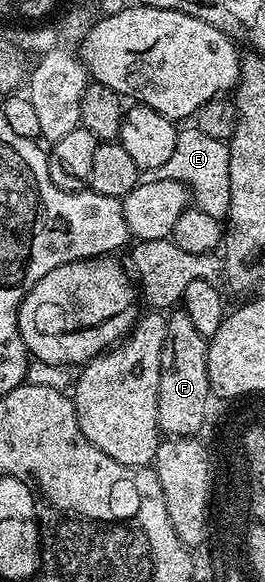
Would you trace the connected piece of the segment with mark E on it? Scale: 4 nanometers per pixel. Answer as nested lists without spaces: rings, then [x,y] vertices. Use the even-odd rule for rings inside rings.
[[[190,125],[190,128],[181,128],[177,135],[175,152],[165,165],[160,165],[159,169],[152,169],[146,173],[146,179],[150,181],[176,180],[187,186],[191,193],[193,204],[209,213],[212,217],[223,220],[229,216],[231,203],[231,179],[228,177],[228,167],[230,165],[230,148],[225,140],[209,137],[202,133],[197,126]]]

